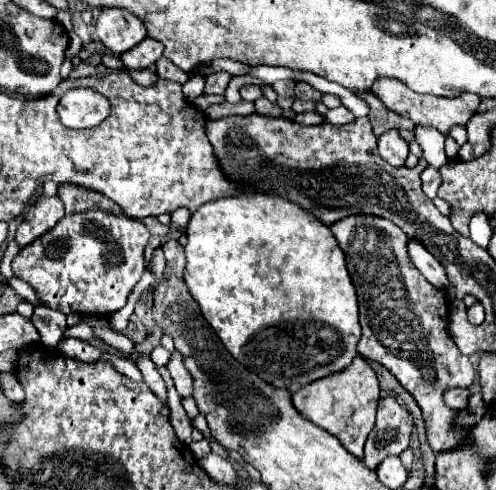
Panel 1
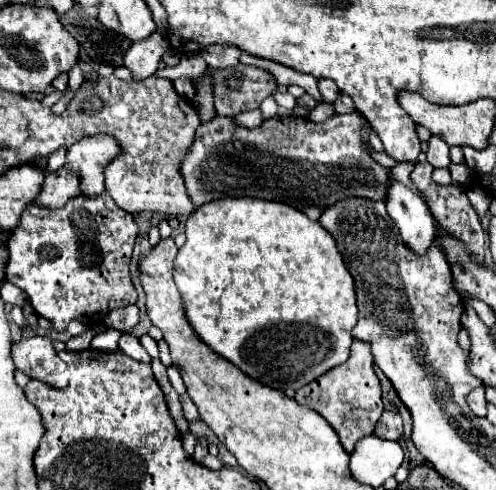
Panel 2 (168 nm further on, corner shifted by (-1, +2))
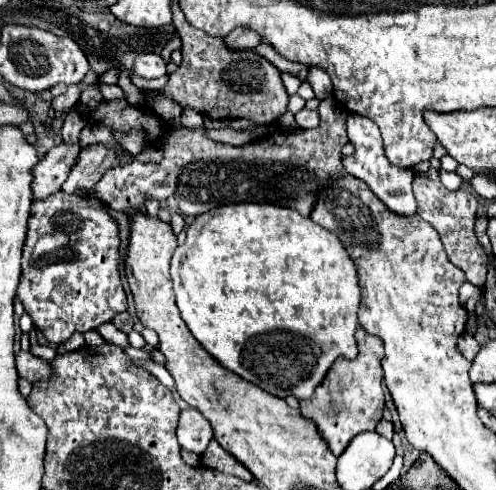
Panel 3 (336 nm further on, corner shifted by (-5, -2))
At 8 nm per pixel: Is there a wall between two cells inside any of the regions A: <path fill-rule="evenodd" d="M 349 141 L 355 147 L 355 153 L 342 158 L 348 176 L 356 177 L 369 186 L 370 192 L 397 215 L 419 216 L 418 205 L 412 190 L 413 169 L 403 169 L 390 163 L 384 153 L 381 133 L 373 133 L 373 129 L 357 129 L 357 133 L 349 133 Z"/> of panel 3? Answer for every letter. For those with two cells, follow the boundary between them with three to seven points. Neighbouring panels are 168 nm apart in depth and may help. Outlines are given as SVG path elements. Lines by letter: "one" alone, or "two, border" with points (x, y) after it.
A: one

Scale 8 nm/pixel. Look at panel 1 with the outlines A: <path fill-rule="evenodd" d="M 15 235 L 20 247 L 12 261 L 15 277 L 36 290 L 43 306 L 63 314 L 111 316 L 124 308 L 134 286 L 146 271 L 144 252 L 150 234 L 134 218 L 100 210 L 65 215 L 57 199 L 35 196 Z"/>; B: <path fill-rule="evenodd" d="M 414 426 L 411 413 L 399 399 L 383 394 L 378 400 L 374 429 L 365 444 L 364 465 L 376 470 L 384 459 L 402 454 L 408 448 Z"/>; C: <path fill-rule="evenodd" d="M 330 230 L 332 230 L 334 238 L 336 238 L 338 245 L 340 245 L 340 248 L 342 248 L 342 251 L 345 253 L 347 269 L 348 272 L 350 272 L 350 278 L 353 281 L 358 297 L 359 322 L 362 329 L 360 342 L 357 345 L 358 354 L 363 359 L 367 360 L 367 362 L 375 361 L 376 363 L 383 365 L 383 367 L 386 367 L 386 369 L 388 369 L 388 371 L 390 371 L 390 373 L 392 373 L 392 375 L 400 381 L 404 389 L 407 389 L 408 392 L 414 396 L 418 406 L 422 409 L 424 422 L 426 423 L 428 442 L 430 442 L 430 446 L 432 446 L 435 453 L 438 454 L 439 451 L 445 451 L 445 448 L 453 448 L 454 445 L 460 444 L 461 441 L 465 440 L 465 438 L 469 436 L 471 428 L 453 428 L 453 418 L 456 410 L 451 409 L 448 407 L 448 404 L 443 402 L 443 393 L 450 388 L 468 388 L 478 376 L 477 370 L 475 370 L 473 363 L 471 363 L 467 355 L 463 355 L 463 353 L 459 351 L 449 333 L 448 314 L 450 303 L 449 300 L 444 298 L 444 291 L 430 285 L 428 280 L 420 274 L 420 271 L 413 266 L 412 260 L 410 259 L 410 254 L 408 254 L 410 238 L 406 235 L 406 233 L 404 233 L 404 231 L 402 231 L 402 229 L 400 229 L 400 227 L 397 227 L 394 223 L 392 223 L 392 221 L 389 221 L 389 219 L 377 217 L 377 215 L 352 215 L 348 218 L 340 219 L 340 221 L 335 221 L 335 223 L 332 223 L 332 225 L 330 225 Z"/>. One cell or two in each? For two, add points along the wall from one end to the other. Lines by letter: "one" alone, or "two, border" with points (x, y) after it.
A: two, border (65, 215), (50, 230), (39, 236), (28, 246), (20, 249)
B: one
C: one

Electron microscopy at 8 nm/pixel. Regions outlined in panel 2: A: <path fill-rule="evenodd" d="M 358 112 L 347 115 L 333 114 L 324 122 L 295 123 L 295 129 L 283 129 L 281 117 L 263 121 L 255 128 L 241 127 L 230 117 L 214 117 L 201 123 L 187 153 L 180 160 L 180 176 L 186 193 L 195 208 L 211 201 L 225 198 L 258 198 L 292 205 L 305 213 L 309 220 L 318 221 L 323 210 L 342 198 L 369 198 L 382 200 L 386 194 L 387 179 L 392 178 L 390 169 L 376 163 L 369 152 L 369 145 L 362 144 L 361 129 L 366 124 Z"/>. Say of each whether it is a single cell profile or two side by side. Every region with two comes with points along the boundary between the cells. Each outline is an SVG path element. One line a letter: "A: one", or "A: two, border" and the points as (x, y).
A: one

